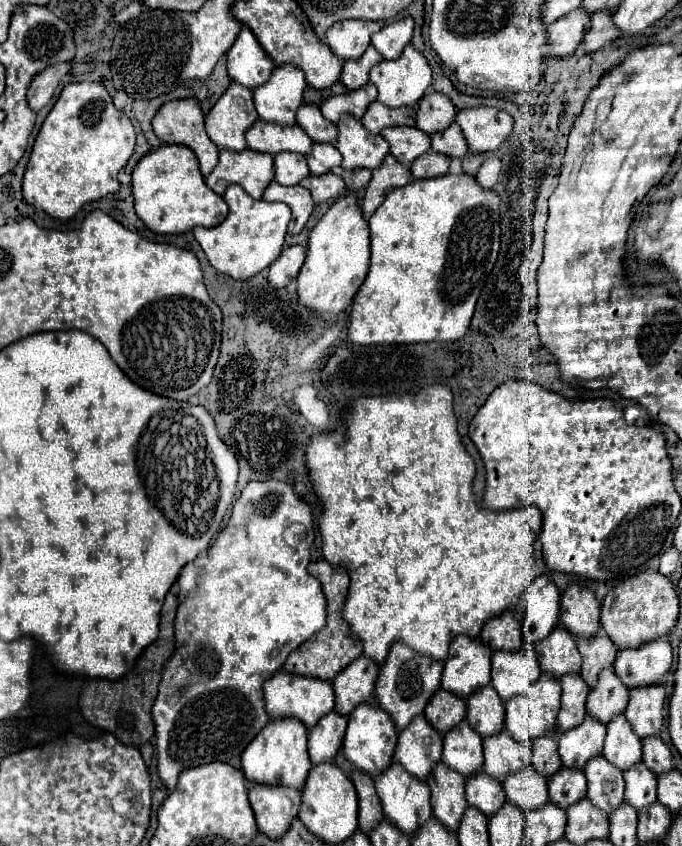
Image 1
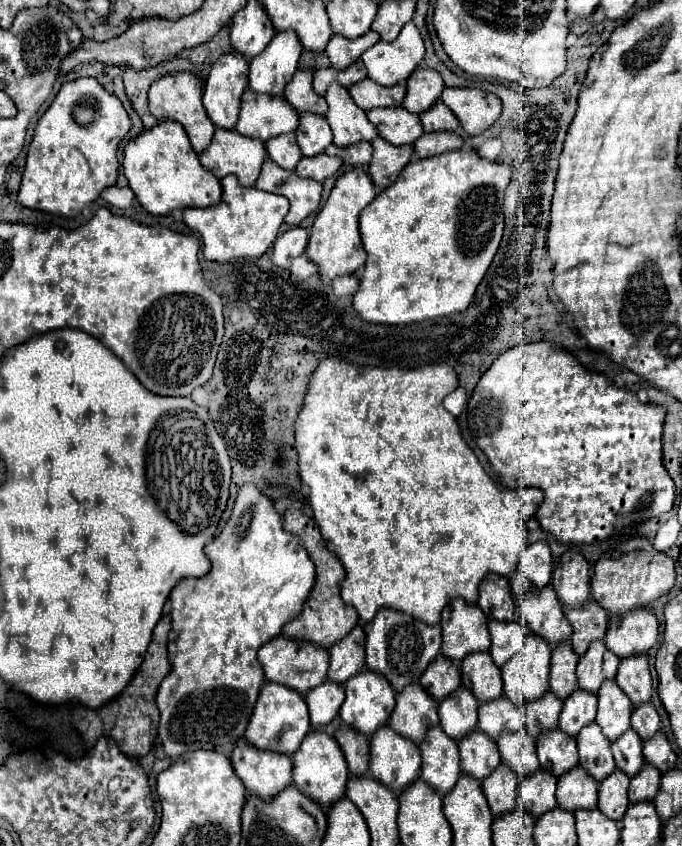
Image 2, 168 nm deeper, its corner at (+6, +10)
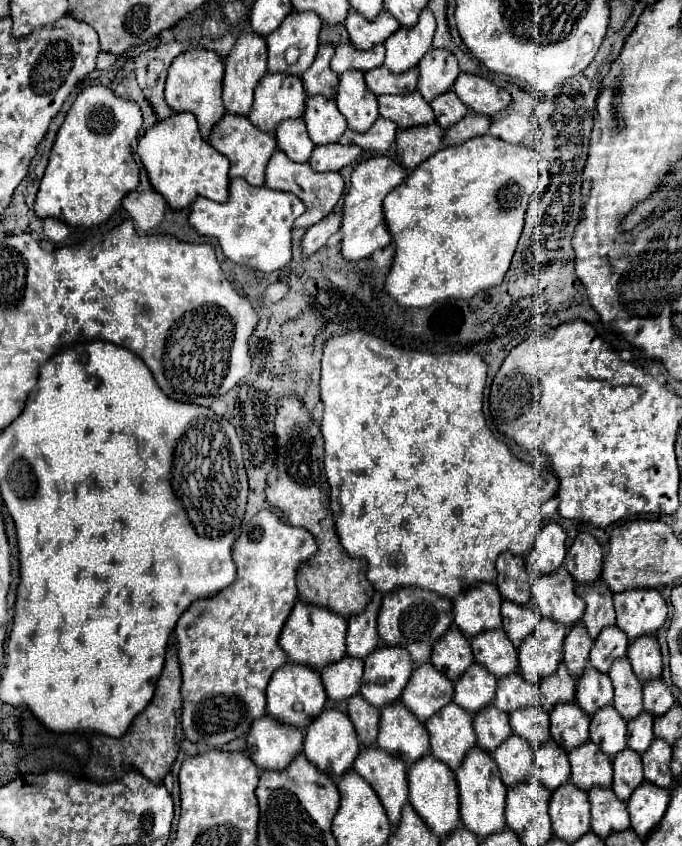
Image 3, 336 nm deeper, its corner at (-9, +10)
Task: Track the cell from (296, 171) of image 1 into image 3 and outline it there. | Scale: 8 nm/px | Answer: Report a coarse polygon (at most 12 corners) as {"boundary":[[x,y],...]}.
{"boundary":[[302,118],[280,122],[278,148],[294,162],[308,162],[314,142]]}

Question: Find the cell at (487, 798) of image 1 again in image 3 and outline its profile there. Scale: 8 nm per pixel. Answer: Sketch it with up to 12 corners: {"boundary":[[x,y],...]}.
{"boundary":[[488,706],[476,714],[478,746],[494,752],[510,734],[508,714]]}

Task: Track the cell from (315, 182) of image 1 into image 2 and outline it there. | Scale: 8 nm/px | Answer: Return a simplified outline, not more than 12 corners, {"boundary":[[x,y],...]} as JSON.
{"boundary":[[301,158],[295,174],[323,182],[341,168],[341,158]]}

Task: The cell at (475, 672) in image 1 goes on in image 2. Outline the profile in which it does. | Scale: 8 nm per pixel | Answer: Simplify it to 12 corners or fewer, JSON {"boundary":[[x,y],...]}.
{"boundary":[[463,600],[443,610],[443,650],[453,662],[489,652],[485,614]]}

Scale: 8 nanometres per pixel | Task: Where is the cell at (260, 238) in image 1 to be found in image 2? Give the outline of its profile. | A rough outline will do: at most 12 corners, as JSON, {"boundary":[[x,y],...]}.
{"boundary":[[233,174],[211,208],[183,222],[215,262],[259,258],[289,200],[245,188]]}

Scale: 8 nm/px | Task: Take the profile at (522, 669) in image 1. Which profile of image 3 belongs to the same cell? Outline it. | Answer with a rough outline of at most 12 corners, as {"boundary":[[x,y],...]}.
{"boundary":[[502,602],[502,628],[518,646],[538,624],[530,606]]}

